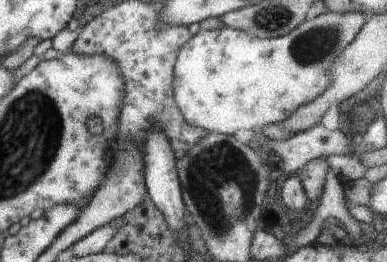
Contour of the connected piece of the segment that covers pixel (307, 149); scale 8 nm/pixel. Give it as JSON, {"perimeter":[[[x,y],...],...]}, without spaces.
{"perimeter":[[[318,123],[281,142],[270,140],[262,133],[254,131],[248,145],[254,151],[266,150],[268,153],[276,151],[287,169],[298,174],[307,161],[350,153],[352,140],[341,130],[330,130]]]}

